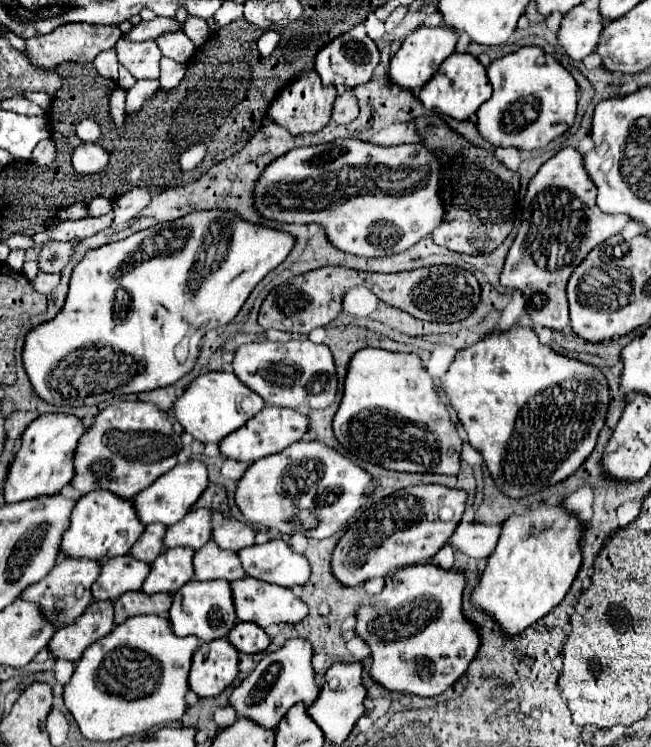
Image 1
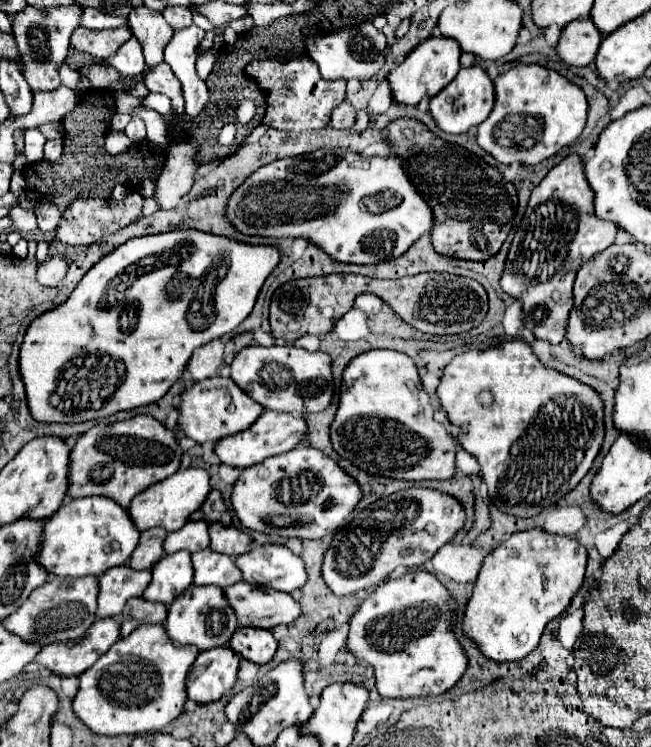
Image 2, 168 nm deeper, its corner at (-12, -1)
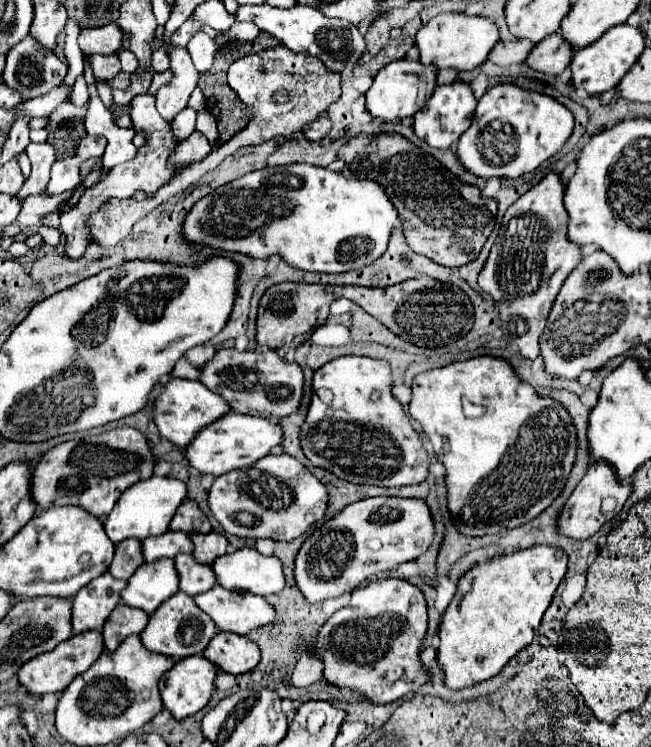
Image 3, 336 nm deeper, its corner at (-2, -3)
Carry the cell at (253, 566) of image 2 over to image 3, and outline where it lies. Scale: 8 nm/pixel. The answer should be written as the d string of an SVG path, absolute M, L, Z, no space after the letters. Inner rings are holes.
M242 547L236 553L230 555L222 555L214 561L212 565L216 579L222 587L230 589L230 591L248 591L254 595L276 595L284 589L286 579L284 579L284 571L282 571L282 561L278 557L266 557L262 553L258 553L254 547Z

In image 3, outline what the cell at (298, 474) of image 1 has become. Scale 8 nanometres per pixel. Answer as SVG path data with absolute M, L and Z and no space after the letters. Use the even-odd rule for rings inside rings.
M288 453L266 455L254 463L254 467L220 475L208 493L210 509L226 533L250 539L266 537L274 541L292 541L316 529L320 523L324 523L328 501L330 497L326 485ZM240 511L252 513L258 523L252 527L240 525L234 519L234 515Z

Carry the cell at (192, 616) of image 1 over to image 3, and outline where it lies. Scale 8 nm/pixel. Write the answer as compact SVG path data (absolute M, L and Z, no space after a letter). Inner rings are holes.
M178 591L176 595L166 599L166 603L162 603L162 607L158 607L158 611L154 611L150 615L148 627L140 633L140 639L146 645L146 649L150 649L150 651L156 651L162 655L172 655L174 659L184 659L188 655L204 653L204 649L208 647L208 643L212 641L212 637L216 633L218 633L218 627L214 625L212 617L206 615L196 605L194 597Z

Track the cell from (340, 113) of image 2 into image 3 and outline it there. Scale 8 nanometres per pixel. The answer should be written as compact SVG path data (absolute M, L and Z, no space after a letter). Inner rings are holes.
M320 115L316 121L312 121L310 125L304 127L304 135L310 139L310 141L322 141L332 129L332 123L326 115Z

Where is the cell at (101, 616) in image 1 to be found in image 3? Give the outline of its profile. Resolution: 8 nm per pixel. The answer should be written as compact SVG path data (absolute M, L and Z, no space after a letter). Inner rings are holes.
M86 631L82 635L72 635L66 643L60 643L54 651L46 655L36 655L34 659L30 659L30 663L22 665L22 669L18 671L18 679L34 695L56 693L66 689L76 675L86 671L100 657L102 651L104 651L104 639L100 631Z

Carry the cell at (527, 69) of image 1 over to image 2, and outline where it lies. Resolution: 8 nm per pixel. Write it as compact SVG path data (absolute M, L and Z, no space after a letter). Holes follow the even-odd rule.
M540 65L512 67L510 71L506 71L504 75L500 75L494 81L494 95L496 97L494 97L492 113L478 127L476 143L502 165L510 165L510 163L538 165L540 161L556 155L562 147L572 145L580 137L580 133L582 133L582 129L586 125L588 101L586 101L584 91L578 85L564 79L562 75L558 75L556 71L540 67Z

